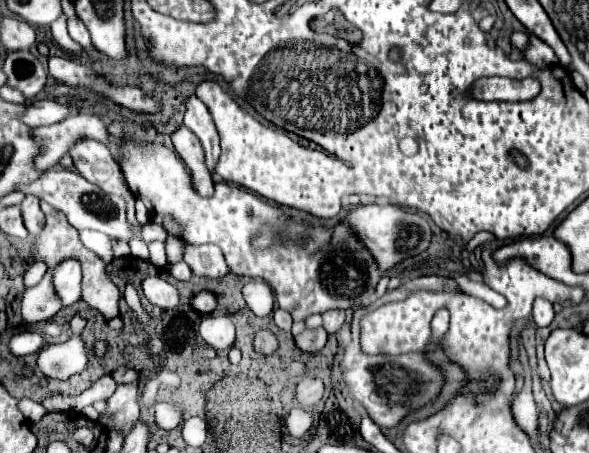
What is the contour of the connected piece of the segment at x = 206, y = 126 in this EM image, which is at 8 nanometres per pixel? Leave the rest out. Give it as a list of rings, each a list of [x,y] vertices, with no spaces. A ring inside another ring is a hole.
[[[190,94],[186,98],[186,112],[184,112],[184,126],[188,126],[202,142],[206,152],[206,164],[212,172],[216,166],[216,160],[220,156],[220,144],[218,144],[218,132],[212,120],[212,114],[208,112],[206,104],[198,100],[196,94]]]

